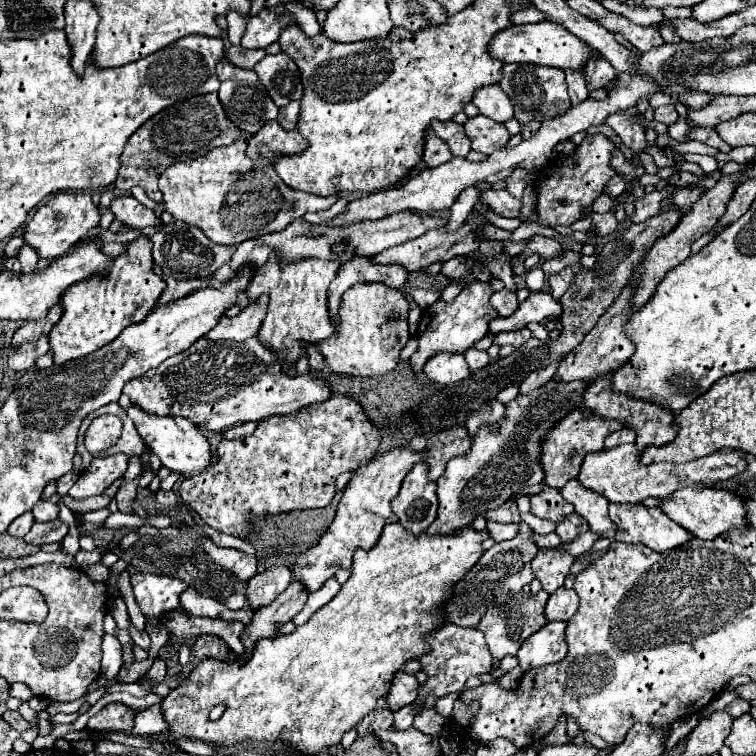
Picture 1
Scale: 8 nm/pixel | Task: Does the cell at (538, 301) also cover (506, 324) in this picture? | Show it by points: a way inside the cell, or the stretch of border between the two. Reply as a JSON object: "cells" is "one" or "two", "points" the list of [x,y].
{"cells":"one","points":[[538,315]]}

